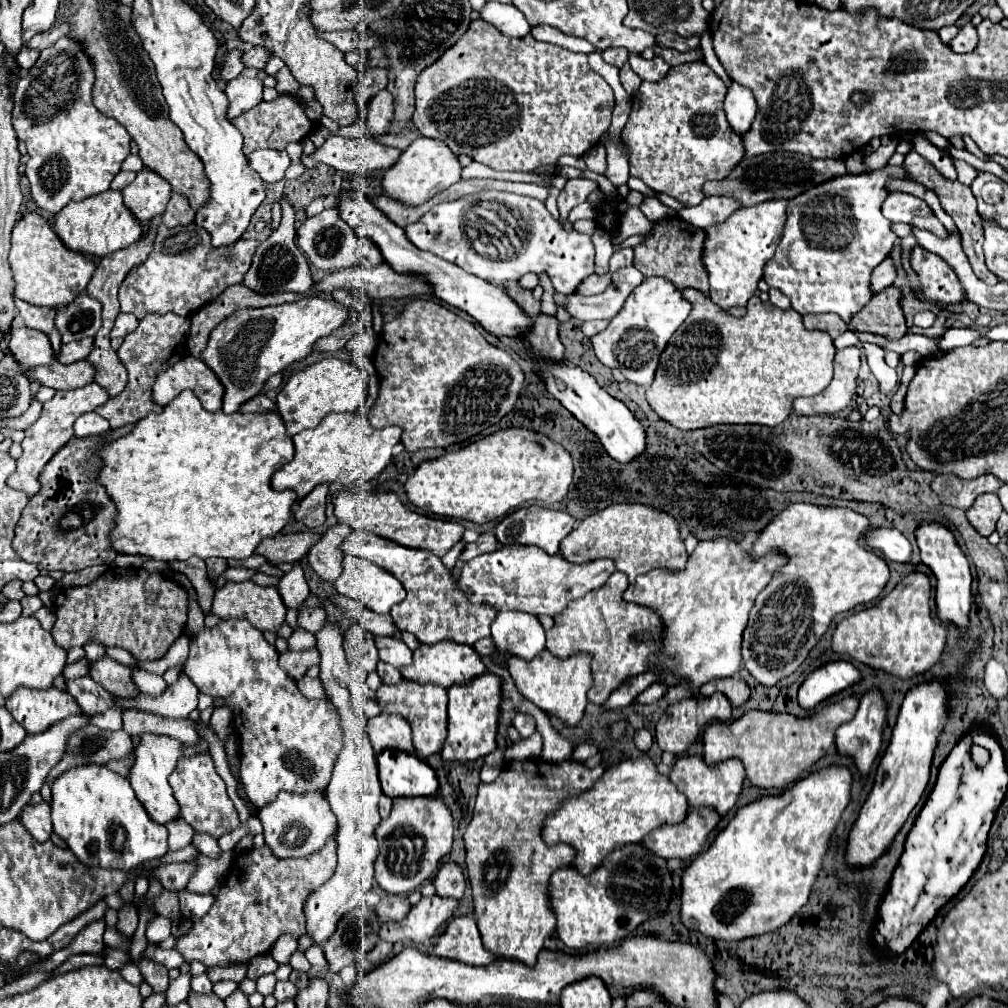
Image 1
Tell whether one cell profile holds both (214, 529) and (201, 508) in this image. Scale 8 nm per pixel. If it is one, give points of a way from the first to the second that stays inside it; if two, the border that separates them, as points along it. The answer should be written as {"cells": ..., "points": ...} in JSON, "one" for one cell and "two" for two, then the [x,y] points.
{"cells":"one","points":[[197,526]]}

